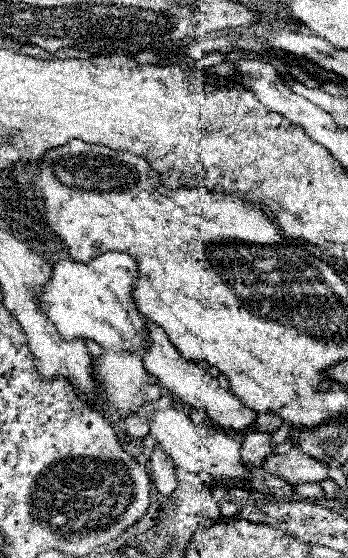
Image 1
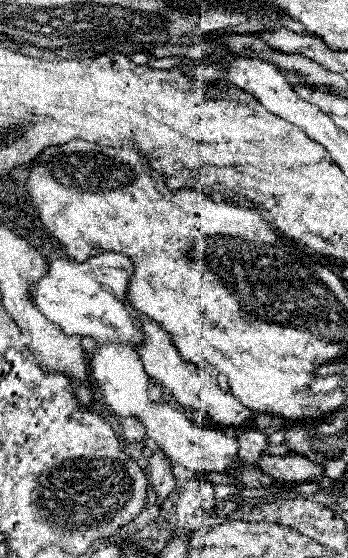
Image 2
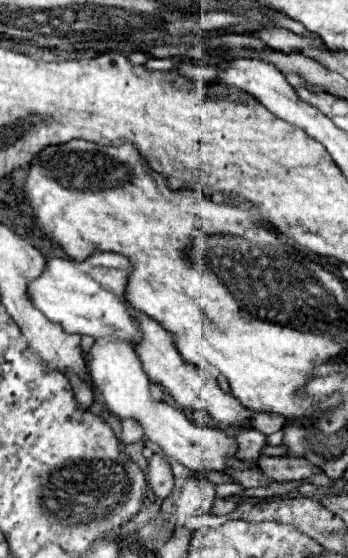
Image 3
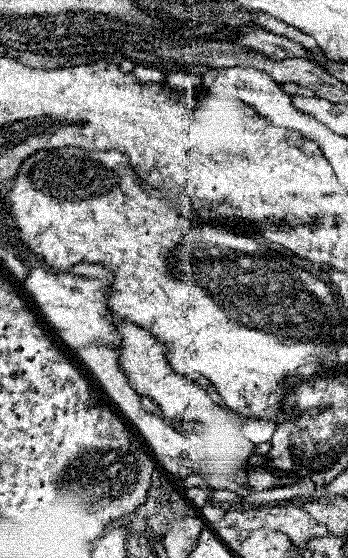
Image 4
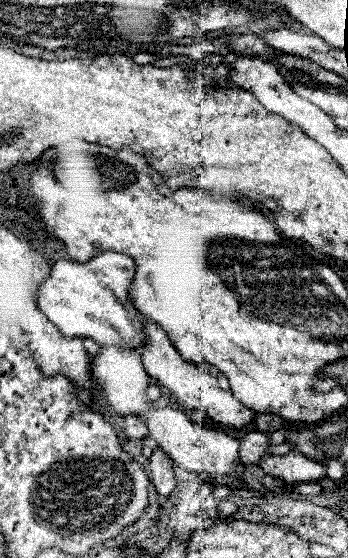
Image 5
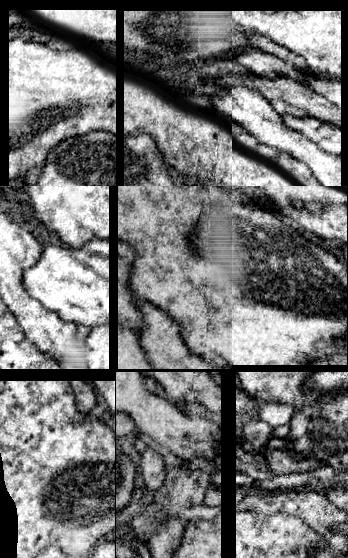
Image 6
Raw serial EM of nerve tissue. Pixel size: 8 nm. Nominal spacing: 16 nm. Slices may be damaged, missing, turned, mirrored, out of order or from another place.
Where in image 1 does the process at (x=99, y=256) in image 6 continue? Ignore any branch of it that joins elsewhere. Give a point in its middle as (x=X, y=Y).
(x=95, y=301)

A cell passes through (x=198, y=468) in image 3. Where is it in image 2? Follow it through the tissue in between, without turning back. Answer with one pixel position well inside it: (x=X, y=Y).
(x=117, y=370)

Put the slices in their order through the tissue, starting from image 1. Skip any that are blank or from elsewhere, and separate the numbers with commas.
1, 5, 2, 3, 6, 4

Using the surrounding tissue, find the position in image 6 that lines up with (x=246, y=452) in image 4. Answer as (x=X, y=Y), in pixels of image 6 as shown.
(x=264, y=435)

